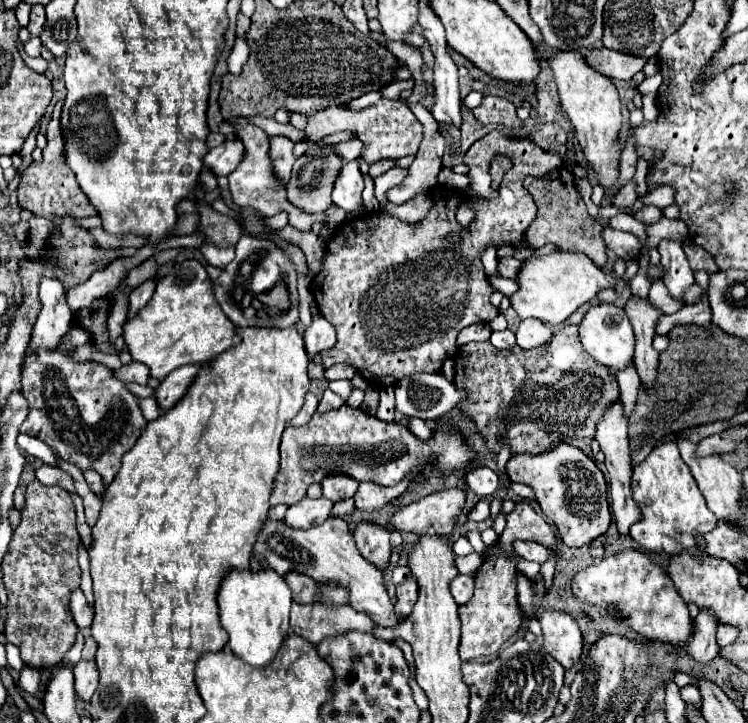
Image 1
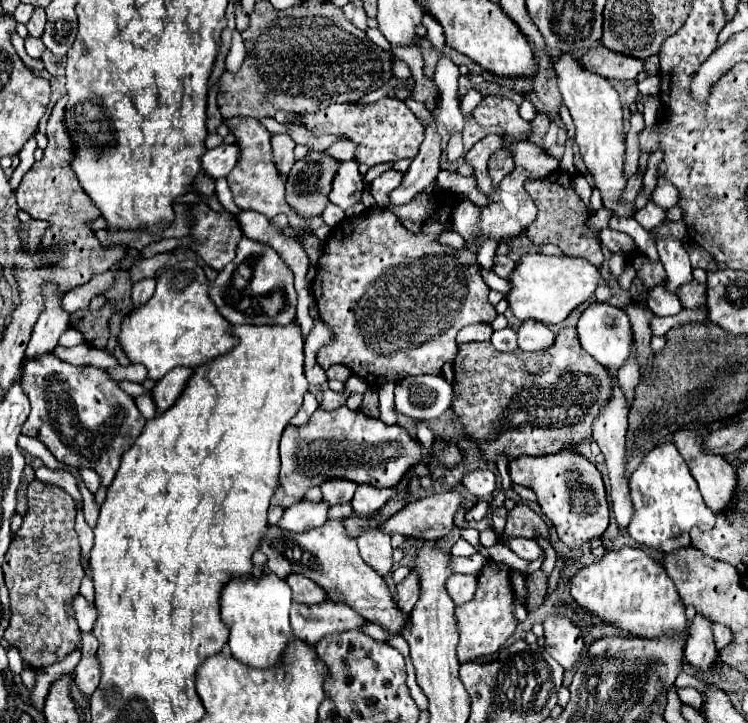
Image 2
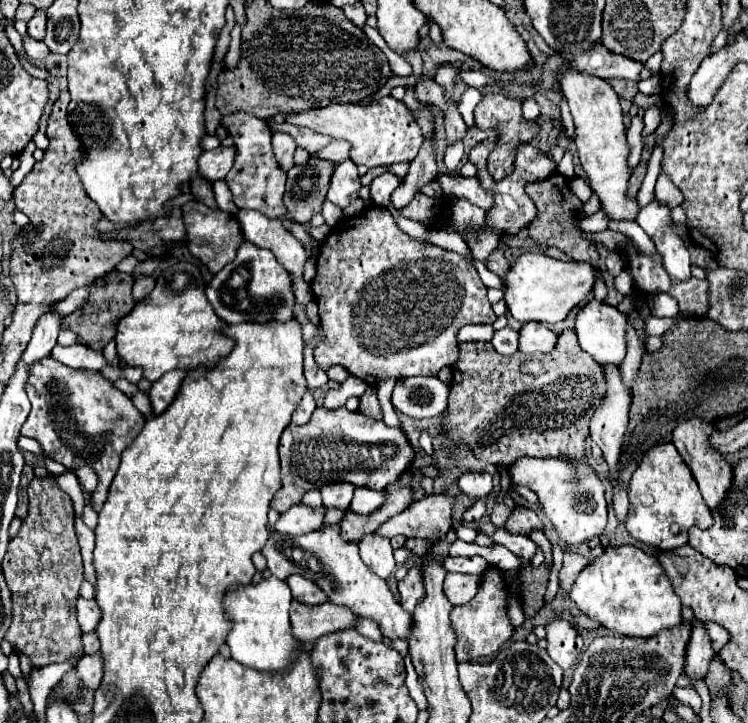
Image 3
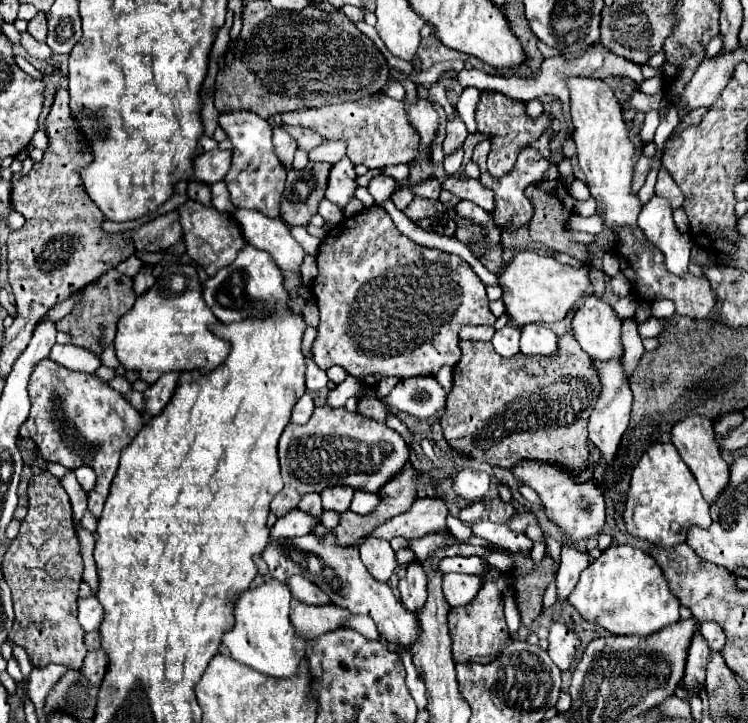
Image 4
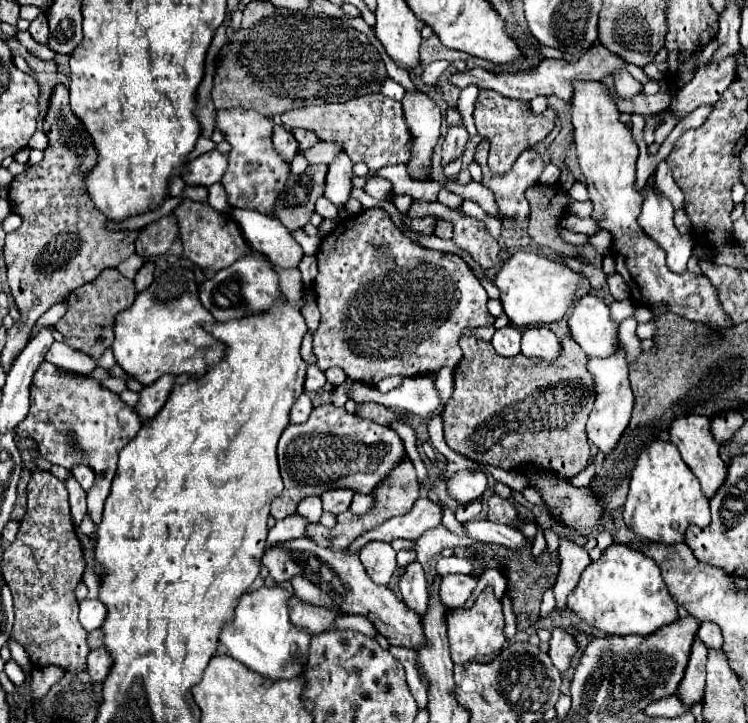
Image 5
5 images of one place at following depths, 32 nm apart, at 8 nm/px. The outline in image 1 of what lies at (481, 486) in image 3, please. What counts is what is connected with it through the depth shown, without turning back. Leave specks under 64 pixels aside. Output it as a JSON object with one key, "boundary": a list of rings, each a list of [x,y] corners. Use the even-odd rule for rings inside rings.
{"boundary":[[[488,466],[470,470],[464,476],[464,480],[466,480],[468,490],[472,490],[480,498],[488,498],[498,490],[498,474],[494,470],[490,470]]]}

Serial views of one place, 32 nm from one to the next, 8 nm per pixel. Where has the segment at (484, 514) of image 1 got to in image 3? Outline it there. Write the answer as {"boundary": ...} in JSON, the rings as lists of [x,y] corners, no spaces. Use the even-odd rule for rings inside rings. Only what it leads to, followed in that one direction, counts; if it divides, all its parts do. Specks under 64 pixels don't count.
{"boundary":[[[476,500],[464,514],[462,514],[462,520],[468,524],[468,522],[478,522],[482,516],[486,514],[486,504],[484,500]]]}

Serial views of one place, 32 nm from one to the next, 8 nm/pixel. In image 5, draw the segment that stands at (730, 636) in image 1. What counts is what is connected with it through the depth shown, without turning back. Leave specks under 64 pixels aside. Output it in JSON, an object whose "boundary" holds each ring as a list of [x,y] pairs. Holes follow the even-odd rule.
{"boundary":[[[702,622],[698,630],[698,638],[708,646],[708,648],[722,648],[722,632],[718,624],[714,622]]]}

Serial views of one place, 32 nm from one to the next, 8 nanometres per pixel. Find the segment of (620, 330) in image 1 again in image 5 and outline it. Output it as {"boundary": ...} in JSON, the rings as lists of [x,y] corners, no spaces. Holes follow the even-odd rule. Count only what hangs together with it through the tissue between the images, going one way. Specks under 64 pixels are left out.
{"boundary":[[[582,296],[568,316],[570,336],[588,356],[606,358],[616,348],[616,324],[610,322],[608,306],[596,296]]]}

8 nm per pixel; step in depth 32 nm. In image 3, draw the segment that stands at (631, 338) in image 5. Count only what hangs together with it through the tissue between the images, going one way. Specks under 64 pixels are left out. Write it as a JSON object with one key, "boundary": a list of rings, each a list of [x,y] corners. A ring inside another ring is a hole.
{"boundary":[[[628,322],[628,326],[626,326],[626,358],[620,366],[622,380],[626,380],[628,388],[634,384],[634,376],[638,372],[640,360],[642,360],[642,340],[638,338],[634,326]]]}

